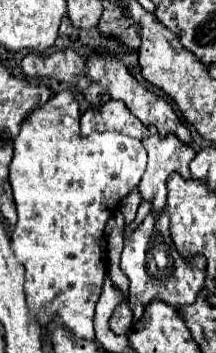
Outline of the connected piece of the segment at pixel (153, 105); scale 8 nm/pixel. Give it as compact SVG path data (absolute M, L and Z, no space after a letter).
M95 54L95 56L89 58L87 68L89 68L89 70L87 70L87 78L89 78L93 84L103 84L103 86L107 86L111 98L125 102L125 106L127 106L145 126L155 126L155 128L159 130L161 138L165 138L167 134L175 134L181 142L193 146L193 140L191 140L189 130L179 122L179 116L175 114L175 110L171 108L171 104L165 102L163 98L155 96L153 92L149 92L143 84L139 84L139 82L131 76L131 72L129 72L121 62L117 62L115 58L107 58L107 56Z

